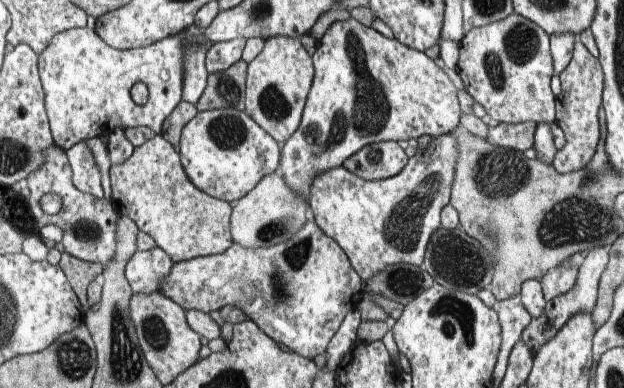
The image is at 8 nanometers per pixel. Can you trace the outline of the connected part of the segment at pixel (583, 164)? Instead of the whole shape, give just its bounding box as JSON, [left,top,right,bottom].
[554,38,604,174]

